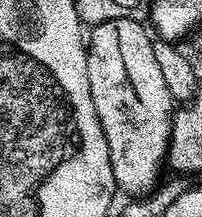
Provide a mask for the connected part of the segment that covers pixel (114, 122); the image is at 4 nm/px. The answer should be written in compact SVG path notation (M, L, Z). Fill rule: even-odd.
M109 20L92 29L86 43L87 75L89 92L93 96L93 108L101 120L101 128L109 146L113 180L122 193L124 190L131 194L127 196L146 196L152 193L153 187L160 181L159 169L164 169L167 142L171 139L173 99L153 56L152 35L149 30L147 35L146 29L148 30L148 27L144 23L133 20Z

